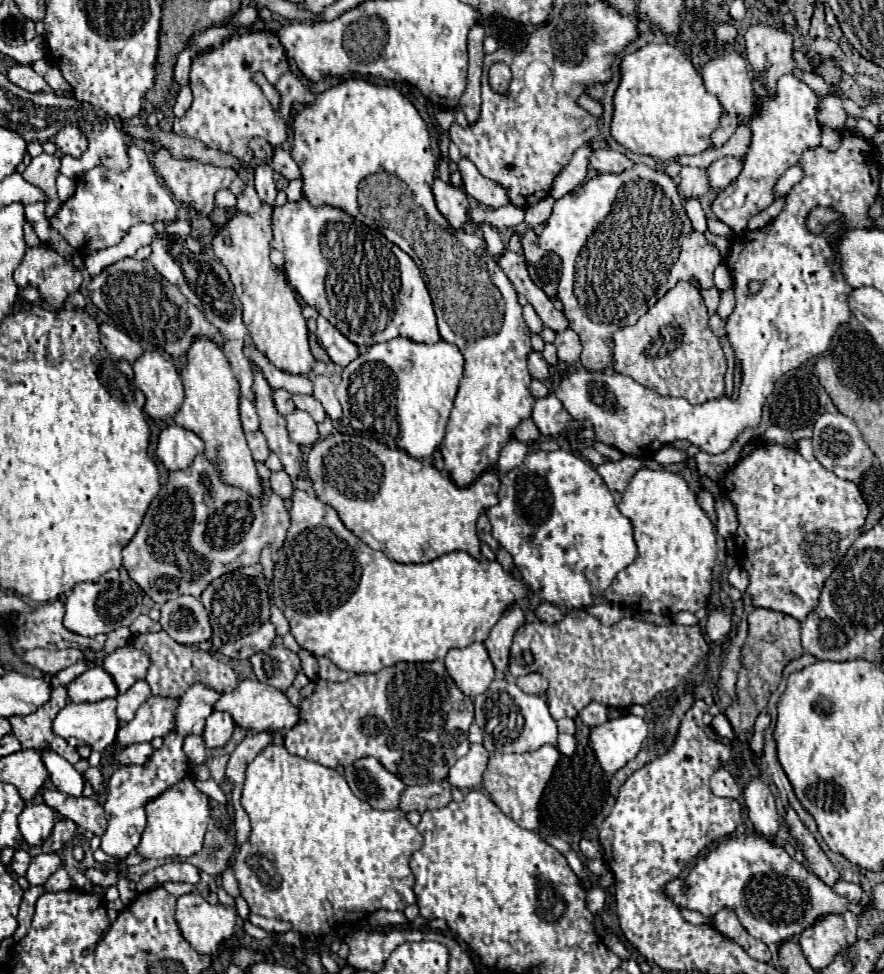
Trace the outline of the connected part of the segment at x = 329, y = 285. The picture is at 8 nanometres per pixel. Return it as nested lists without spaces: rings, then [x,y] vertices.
[[[307,198],[287,202],[285,206],[275,206],[271,246],[283,252],[287,264],[287,280],[299,292],[303,302],[323,314],[353,344],[371,346],[377,342],[393,340],[397,336],[425,344],[435,344],[441,340],[431,296],[417,264],[401,248],[395,248],[395,244],[391,244],[381,232],[367,228],[347,212],[333,206],[313,208]]]

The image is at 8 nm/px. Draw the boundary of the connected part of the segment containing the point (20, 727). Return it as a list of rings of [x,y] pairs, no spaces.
[[[59,686],[51,692],[47,704],[39,706],[33,714],[13,716],[9,718],[9,722],[13,726],[13,734],[17,736],[23,748],[33,748],[33,750],[51,748],[63,758],[67,758],[71,764],[75,764],[79,760],[79,754],[61,736],[55,736],[51,730],[57,712],[65,706],[65,700],[67,700],[67,690]]]

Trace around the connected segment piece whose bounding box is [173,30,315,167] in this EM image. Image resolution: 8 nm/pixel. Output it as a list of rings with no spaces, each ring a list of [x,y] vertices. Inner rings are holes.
[[[259,30],[247,34],[235,34],[227,38],[219,48],[197,52],[191,58],[189,88],[193,90],[193,104],[185,118],[175,120],[173,132],[187,138],[197,138],[207,147],[229,152],[243,160],[245,167],[252,164],[253,156],[249,150],[249,140],[253,136],[265,138],[273,148],[287,140],[289,114],[295,102],[307,106],[315,102],[315,96],[291,74],[287,64],[285,48],[281,46],[275,32]],[[261,72],[269,84],[273,84],[281,98],[283,108],[277,114],[263,90],[253,82],[253,74]]]

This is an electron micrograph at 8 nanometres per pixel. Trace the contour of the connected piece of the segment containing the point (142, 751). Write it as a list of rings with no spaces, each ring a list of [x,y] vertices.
[[[133,744],[123,750],[115,750],[111,756],[111,762],[117,758],[121,764],[147,764],[151,758],[153,746],[151,744]]]

